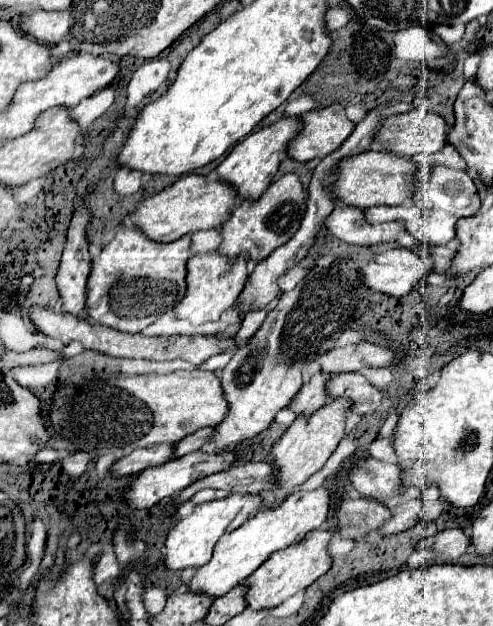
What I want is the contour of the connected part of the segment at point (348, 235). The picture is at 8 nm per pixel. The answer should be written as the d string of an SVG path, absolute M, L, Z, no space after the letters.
M359 207L335 209L327 217L325 227L331 235L335 235L337 239L341 239L345 243L366 247L379 245L379 243L393 243L393 241L397 241L399 233L407 233L407 229L403 229L401 221L377 223L377 225L367 223L363 217L363 209L359 209Z

